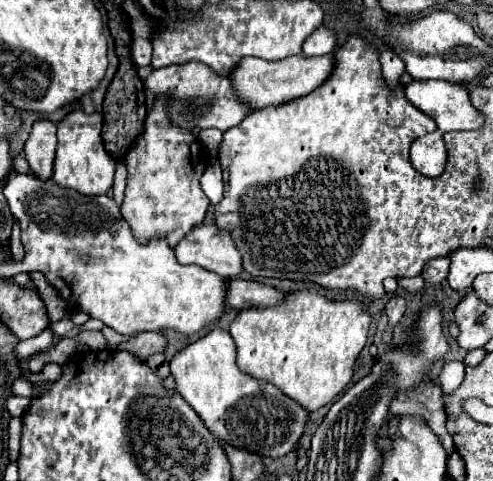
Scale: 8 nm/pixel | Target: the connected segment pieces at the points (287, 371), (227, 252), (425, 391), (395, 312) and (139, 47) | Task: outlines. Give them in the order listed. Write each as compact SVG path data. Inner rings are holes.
M290 291L282 305L240 311L230 335L238 351L236 363L244 373L276 385L312 413L334 401L350 383L368 327L370 315L358 301L328 301L312 291Z
M216 225L194 227L174 251L178 263L200 265L220 277L232 279L242 271L242 257L232 237Z
M424 383L416 389L416 393L400 393L400 399L396 397L390 405L390 413L396 417L422 417L422 421L440 439L446 455L452 455L456 451L452 437L446 431L446 413L442 407L442 389L438 383Z
M392 297L388 303L386 303L386 315L390 319L392 325L396 325L400 321L400 317L404 315L404 299L402 297Z
M134 39L134 43L132 43L132 59L140 67L150 65L150 61L152 61L152 43L150 43L150 39Z

